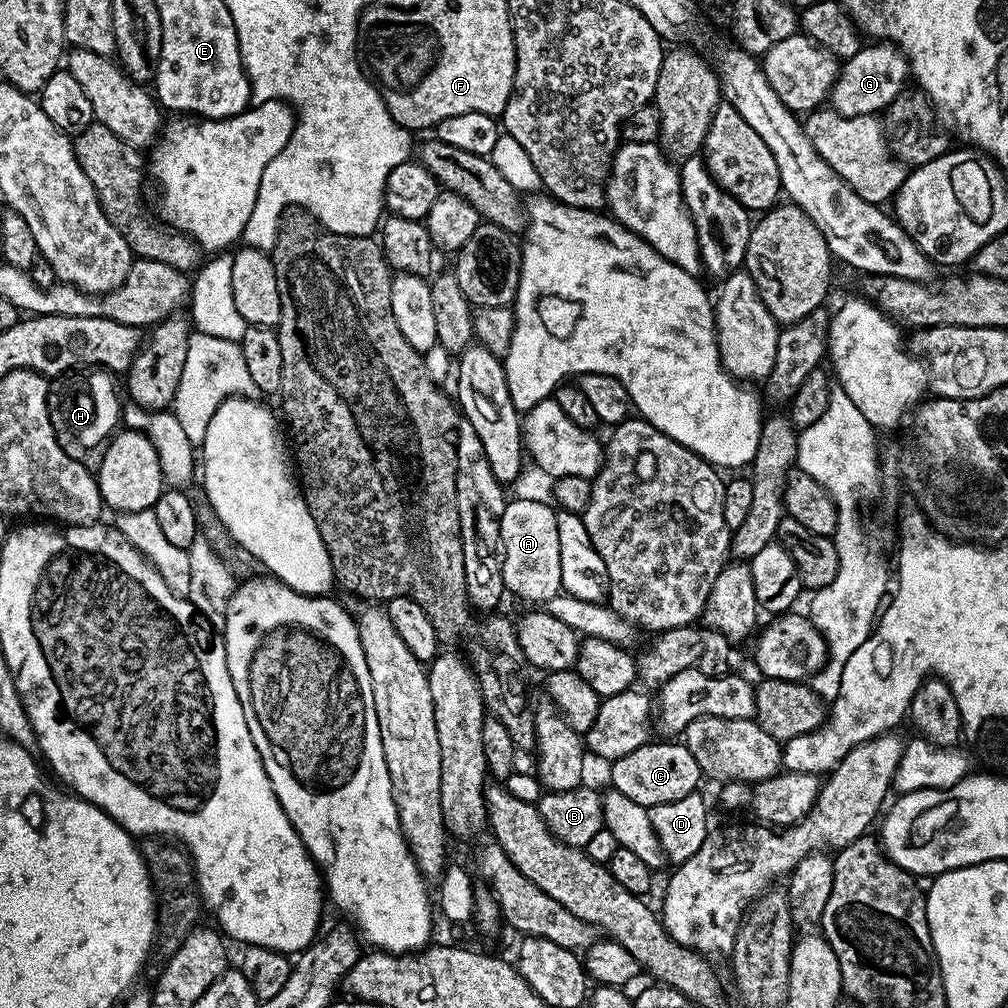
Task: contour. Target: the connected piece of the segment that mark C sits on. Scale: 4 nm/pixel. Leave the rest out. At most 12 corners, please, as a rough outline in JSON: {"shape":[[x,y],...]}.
{"shape":[[684,743],[611,761],[611,787],[646,809],[686,798],[702,769]]}

